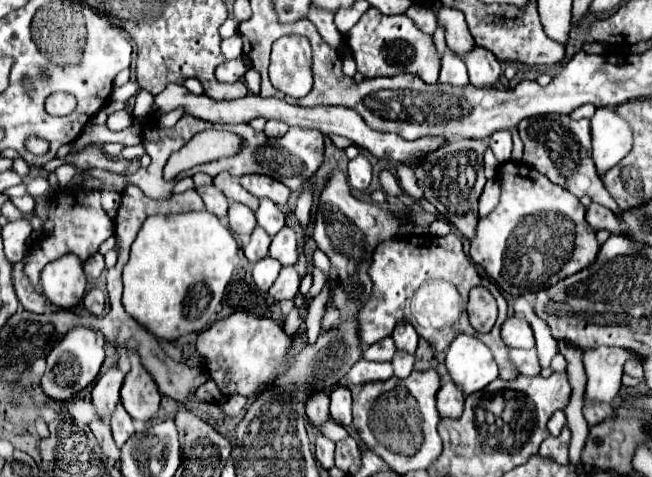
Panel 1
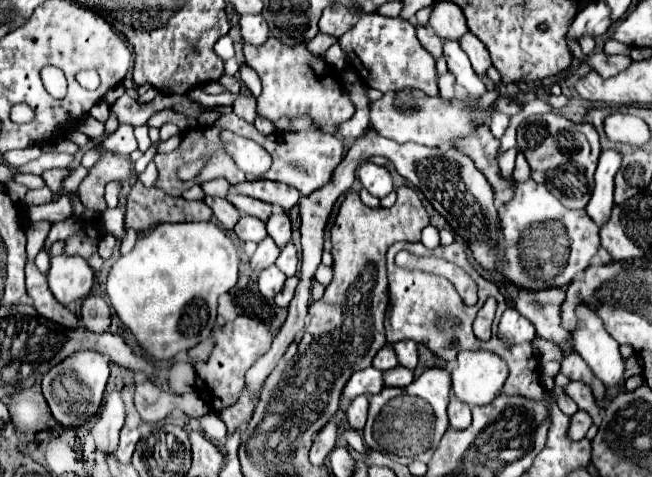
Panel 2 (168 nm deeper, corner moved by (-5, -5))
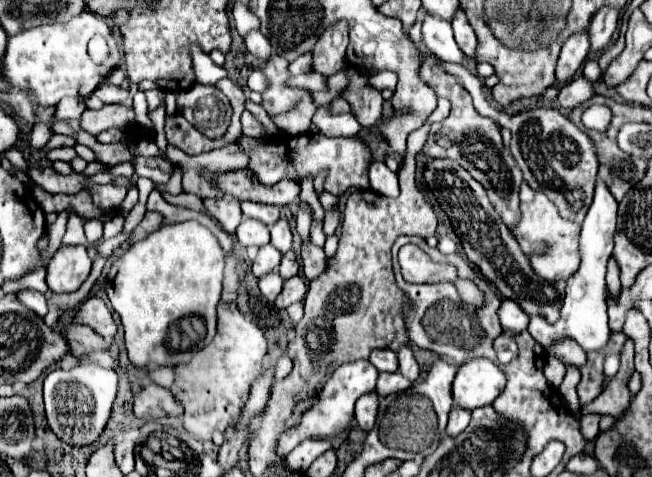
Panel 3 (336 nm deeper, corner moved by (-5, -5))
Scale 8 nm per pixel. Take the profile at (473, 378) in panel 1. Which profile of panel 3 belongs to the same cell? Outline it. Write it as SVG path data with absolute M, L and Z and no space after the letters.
M475 358L465 362L453 382L453 400L465 410L493 404L503 392L507 376L487 358Z

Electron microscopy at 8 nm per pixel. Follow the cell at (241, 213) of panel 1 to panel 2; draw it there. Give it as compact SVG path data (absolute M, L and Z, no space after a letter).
M241 216L241 220L235 224L235 234L239 236L239 240L247 242L261 242L267 238L267 230L265 230L265 222L261 222L259 218L253 216Z

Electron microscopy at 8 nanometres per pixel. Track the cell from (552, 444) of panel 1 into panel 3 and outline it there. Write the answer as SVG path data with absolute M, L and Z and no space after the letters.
M627 340L627 344L621 350L619 372L609 380L605 390L593 402L589 402L581 408L581 416L609 414L609 416L617 418L619 414L623 414L623 410L627 408L627 402L631 400L631 392L627 388L627 382L633 372L635 372L635 368L633 368L633 342Z

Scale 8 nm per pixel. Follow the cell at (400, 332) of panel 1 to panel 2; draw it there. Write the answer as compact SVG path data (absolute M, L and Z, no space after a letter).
M411 340L395 342L393 350L395 350L401 366L407 366L409 370L415 370L415 366L417 366L417 344L415 342L411 342Z

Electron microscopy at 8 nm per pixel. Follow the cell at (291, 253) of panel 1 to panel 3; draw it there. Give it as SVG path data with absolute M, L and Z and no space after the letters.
M289 250L287 254L283 254L281 266L279 266L279 274L283 278L291 278L291 276L297 276L299 274L299 262L297 262L293 250Z

